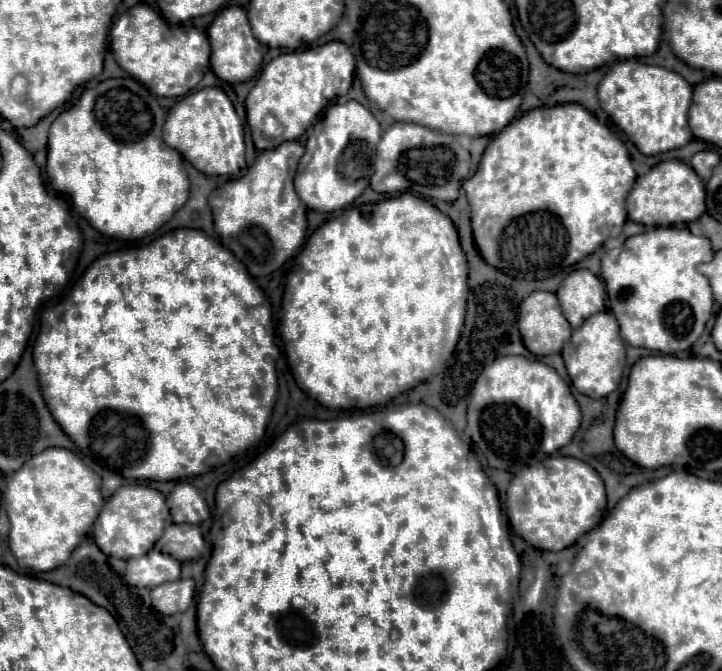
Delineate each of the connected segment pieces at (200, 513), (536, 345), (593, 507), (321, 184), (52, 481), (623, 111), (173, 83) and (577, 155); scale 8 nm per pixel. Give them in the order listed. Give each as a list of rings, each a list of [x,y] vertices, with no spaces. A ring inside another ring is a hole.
[[[177,483],[167,497],[171,517],[175,523],[193,523],[199,525],[209,517],[209,507],[197,487],[191,483]]]
[[[533,291],[523,299],[519,309],[519,333],[533,355],[545,357],[563,349],[571,337],[571,325],[555,293]]]
[[[547,457],[535,465],[529,465],[513,477],[507,489],[507,517],[509,517],[513,533],[515,535],[521,533],[521,537],[529,545],[533,545],[535,549],[545,549],[545,551],[561,551],[577,543],[581,535],[585,535],[589,529],[601,523],[605,505],[607,505],[605,485],[601,477],[597,475],[595,469],[591,469],[587,463],[575,457]]]
[[[347,101],[347,103],[335,103],[331,105],[323,119],[317,121],[313,127],[313,135],[305,143],[305,155],[299,161],[297,167],[297,177],[295,177],[295,189],[299,199],[307,209],[319,211],[319,213],[331,213],[337,209],[343,209],[345,205],[353,203],[363,189],[369,185],[369,177],[373,175],[373,157],[375,157],[375,147],[377,141],[381,139],[381,127],[373,113],[365,109],[357,101]]]
[[[45,449],[11,475],[5,493],[11,521],[9,545],[17,563],[33,571],[51,571],[63,565],[81,537],[95,523],[101,507],[101,477],[69,449]]]
[[[625,59],[617,61],[603,77],[599,85],[599,103],[643,155],[657,155],[679,149],[693,139],[687,125],[691,93],[693,87],[679,73],[657,65],[645,65],[637,59]]]
[[[135,5],[111,27],[111,51],[119,67],[159,97],[181,97],[189,93],[209,69],[210,44],[206,33],[195,27],[169,25],[149,5]]]
[[[577,103],[531,109],[511,121],[487,145],[477,173],[463,183],[471,205],[473,239],[487,265],[519,279],[547,279],[567,271],[599,249],[609,237],[619,237],[627,221],[625,199],[635,183],[632,160],[611,127]]]

